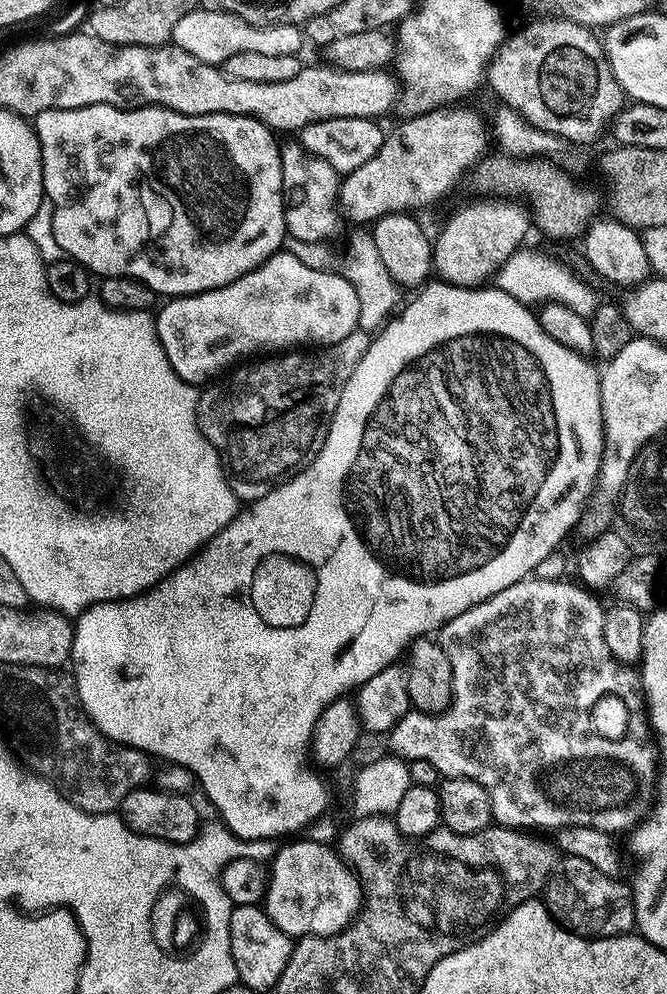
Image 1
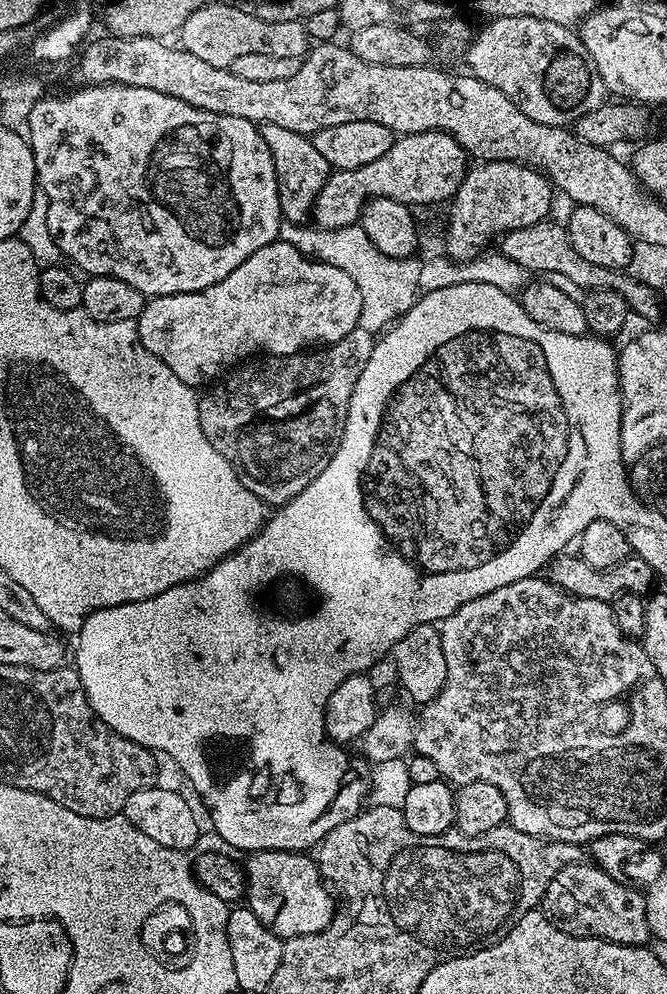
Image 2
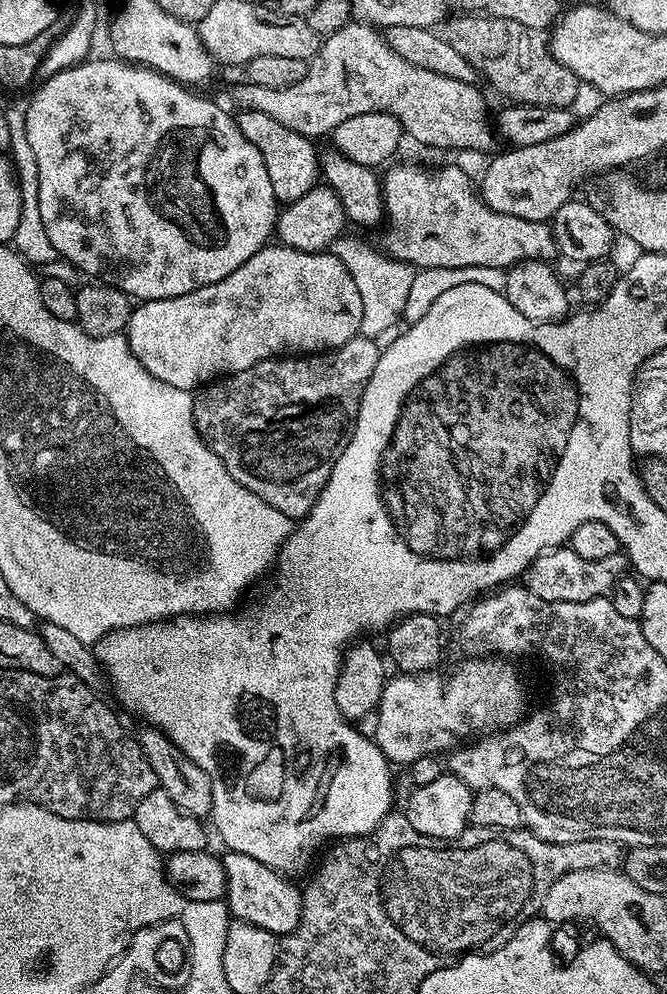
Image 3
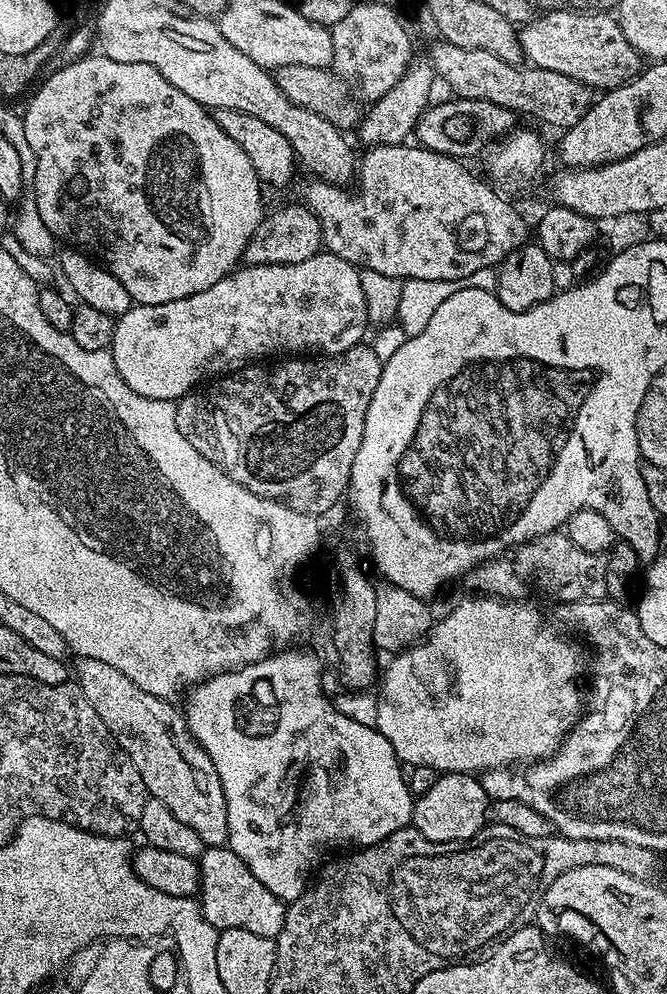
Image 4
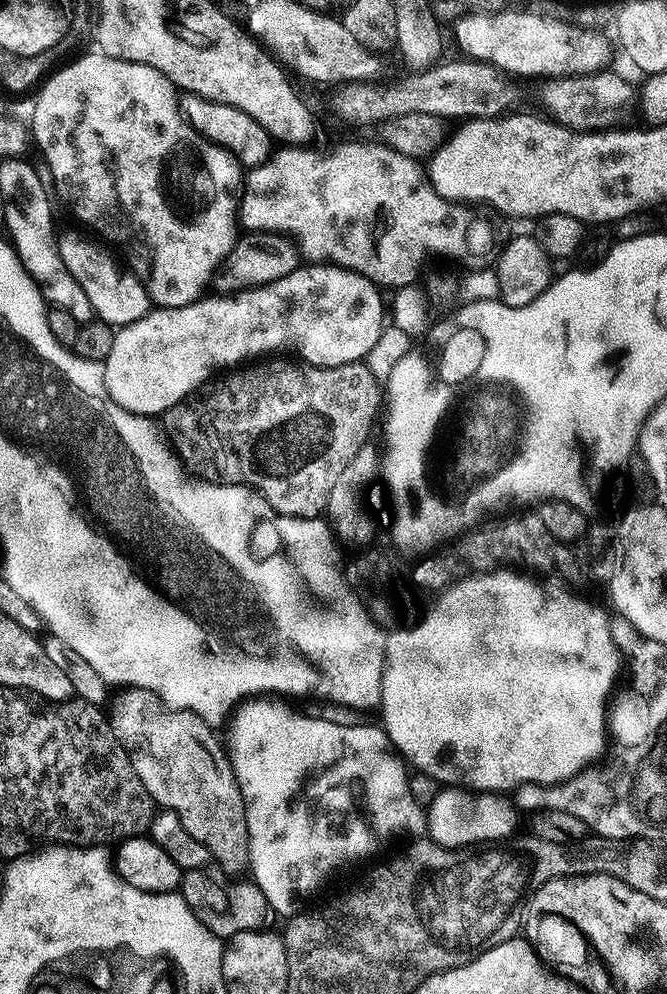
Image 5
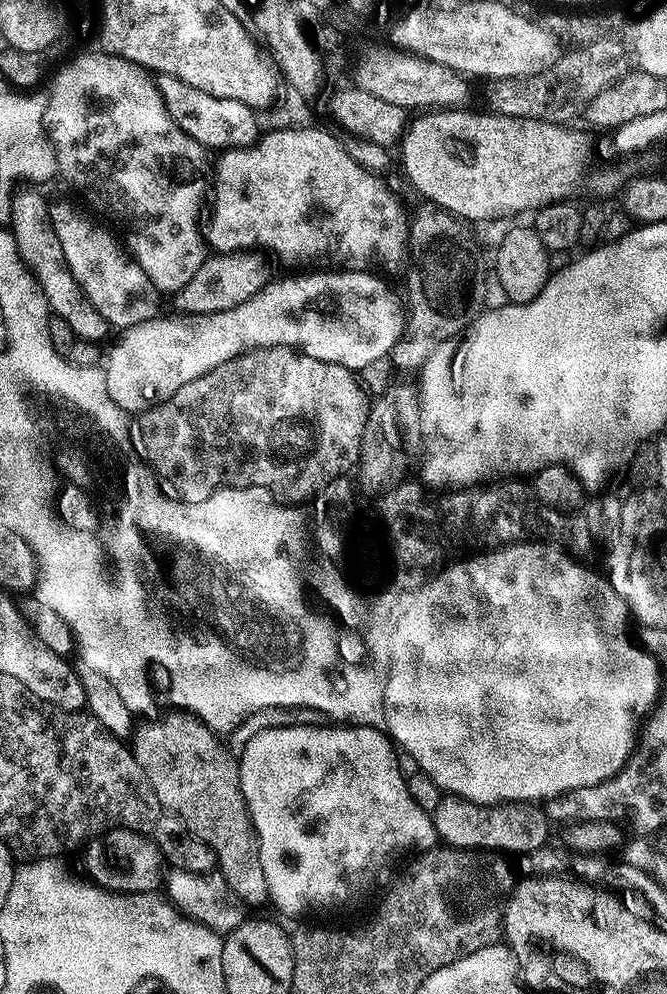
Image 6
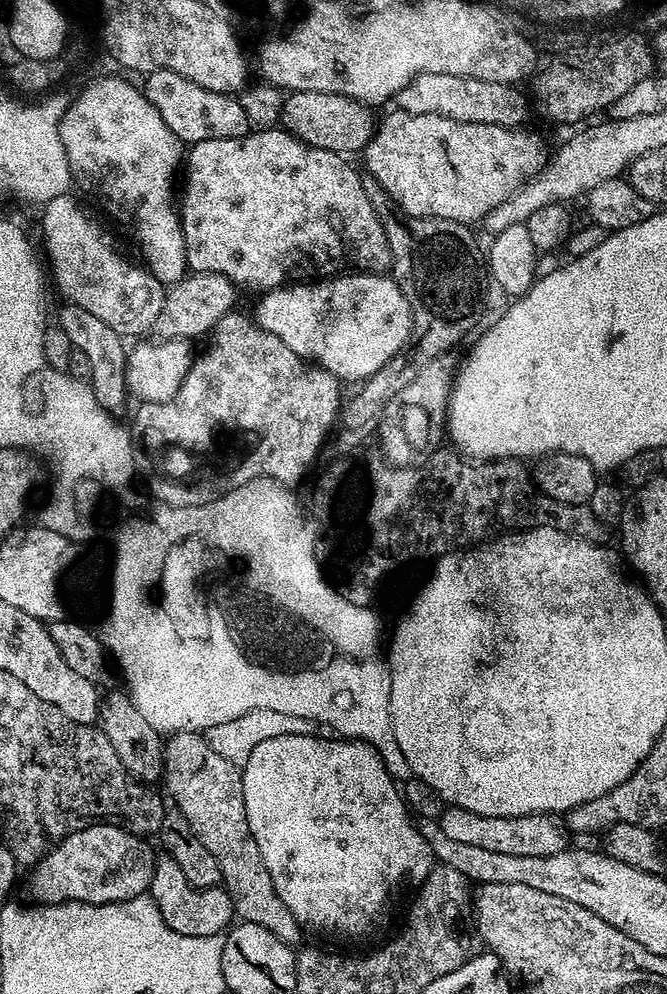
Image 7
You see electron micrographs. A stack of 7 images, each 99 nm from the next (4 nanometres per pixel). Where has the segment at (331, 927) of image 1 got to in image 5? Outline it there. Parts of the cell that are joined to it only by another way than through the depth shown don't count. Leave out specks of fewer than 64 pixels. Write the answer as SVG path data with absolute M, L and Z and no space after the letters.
M219 866L189 868L183 873L178 889L190 910L212 933L227 938L239 932L255 932L265 927L264 919L270 909L262 890L251 879L230 878L229 873Z

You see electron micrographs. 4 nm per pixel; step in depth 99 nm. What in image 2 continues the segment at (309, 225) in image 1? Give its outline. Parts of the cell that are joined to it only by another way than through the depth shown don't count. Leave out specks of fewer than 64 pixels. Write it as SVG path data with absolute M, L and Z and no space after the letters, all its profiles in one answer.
M273 124L259 125L259 129L266 142L266 150L270 150L270 158L274 158L280 215L292 223L304 224L309 219L313 206L316 205L322 186L326 186L329 178L330 169L326 158L322 158L318 150L314 150L309 137L294 130L286 130L283 126Z

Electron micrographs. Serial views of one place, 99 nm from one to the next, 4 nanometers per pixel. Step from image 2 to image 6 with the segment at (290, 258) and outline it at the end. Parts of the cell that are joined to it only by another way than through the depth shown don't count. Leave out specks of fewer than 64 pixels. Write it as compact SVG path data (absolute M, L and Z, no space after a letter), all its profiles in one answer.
M312 270L307 274L292 275L296 276L288 276L285 280L273 278L265 288L258 290L258 294L254 294L254 298L246 298L246 302L230 310L205 316L160 314L155 320L123 329L119 333L120 341L112 349L107 349L106 363L102 368L110 398L129 414L143 413L149 406L170 399L175 392L182 390L182 386L186 386L186 382L194 382L194 378L256 348L295 348L297 352L304 352L322 362L362 370L376 359L387 357L395 345L401 343L406 312L401 297L399 300L380 281L383 279L379 275L343 270Z

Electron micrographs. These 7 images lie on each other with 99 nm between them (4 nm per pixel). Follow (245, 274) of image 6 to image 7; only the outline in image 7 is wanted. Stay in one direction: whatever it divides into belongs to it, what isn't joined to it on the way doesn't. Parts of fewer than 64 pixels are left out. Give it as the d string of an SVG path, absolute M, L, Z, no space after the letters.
M192 272L165 291L162 310L152 323L151 331L161 340L195 341L195 336L207 337L222 317L229 315L236 304L237 285L230 278L213 272Z

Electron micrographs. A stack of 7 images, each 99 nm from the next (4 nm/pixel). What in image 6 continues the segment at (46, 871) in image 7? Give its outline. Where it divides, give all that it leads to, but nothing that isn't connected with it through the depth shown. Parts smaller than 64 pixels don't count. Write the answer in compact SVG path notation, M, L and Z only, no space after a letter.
M115 828L112 832L105 832L103 836L91 841L87 845L86 853L88 857L85 858L84 864L88 867L87 875L99 887L110 892L150 892L155 893L156 888L161 887L162 881L166 876L166 865L163 856L156 848L156 843L152 841L145 833L131 832L125 828Z

